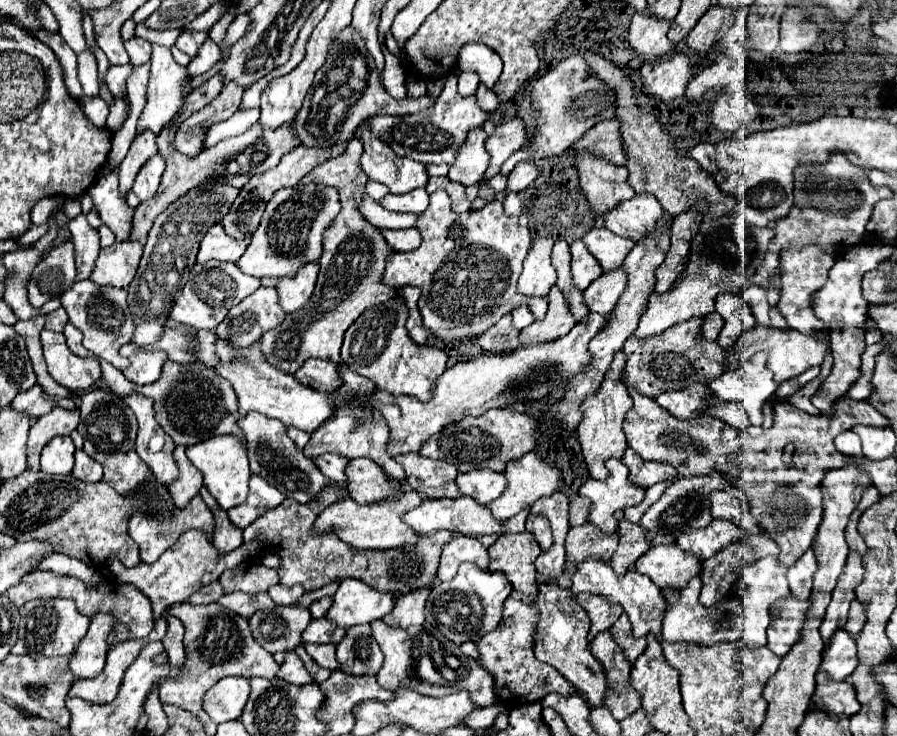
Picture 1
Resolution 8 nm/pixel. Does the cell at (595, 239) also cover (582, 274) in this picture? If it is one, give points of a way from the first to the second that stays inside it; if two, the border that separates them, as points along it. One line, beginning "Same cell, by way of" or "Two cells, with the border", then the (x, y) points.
Two cells, with the border (582, 239), (582, 241), (584, 241), (584, 243), (586, 244), (588, 251), (590, 251), (590, 253), (599, 261), (599, 264), (602, 266), (603, 272)

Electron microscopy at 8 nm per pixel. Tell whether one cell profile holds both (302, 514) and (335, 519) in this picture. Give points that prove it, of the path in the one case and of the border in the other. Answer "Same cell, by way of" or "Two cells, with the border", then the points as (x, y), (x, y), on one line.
Two cells, with the border (350, 498), (338, 501), (324, 509), (313, 524), (313, 530), (316, 533), (334, 532), (340, 536), (344, 543), (351, 545), (357, 550), (404, 548)

